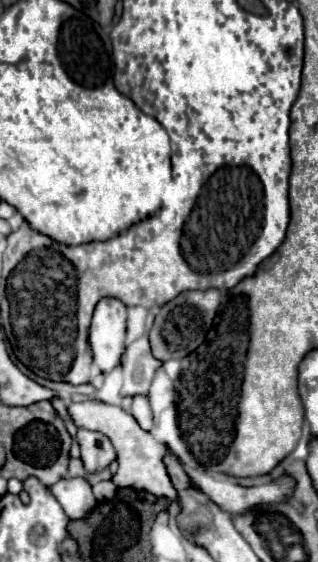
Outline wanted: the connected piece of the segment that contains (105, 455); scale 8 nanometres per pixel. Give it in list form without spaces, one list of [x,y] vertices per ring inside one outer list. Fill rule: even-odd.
[[[78,429],[76,439],[80,443],[84,469],[88,473],[102,471],[104,467],[108,467],[116,459],[116,451],[114,451],[112,443],[108,441],[108,437],[104,433],[88,431],[88,429]]]

